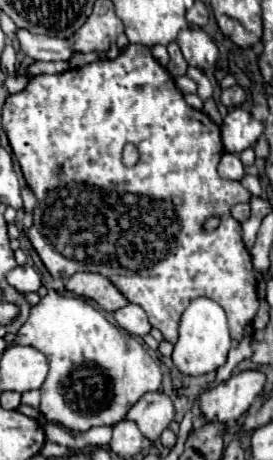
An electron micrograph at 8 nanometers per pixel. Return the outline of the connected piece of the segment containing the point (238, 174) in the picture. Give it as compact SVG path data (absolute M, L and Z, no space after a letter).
M225 152L225 156L219 162L219 176L225 180L241 180L245 176L245 166L241 164L237 154Z

